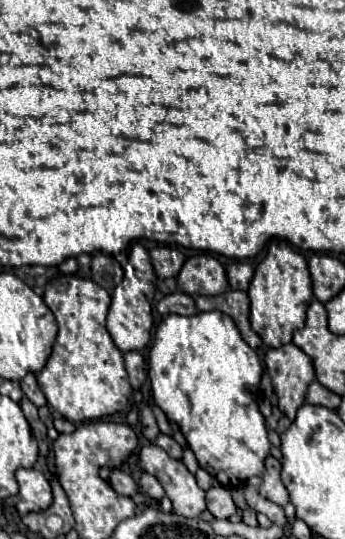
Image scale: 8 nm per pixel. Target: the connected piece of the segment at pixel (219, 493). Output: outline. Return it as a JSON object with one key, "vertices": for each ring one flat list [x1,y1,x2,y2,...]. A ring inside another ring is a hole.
{"vertices":[[217,486,207,490,207,510,215,518,231,518,237,512,237,506,231,500,231,492,223,486]]}

